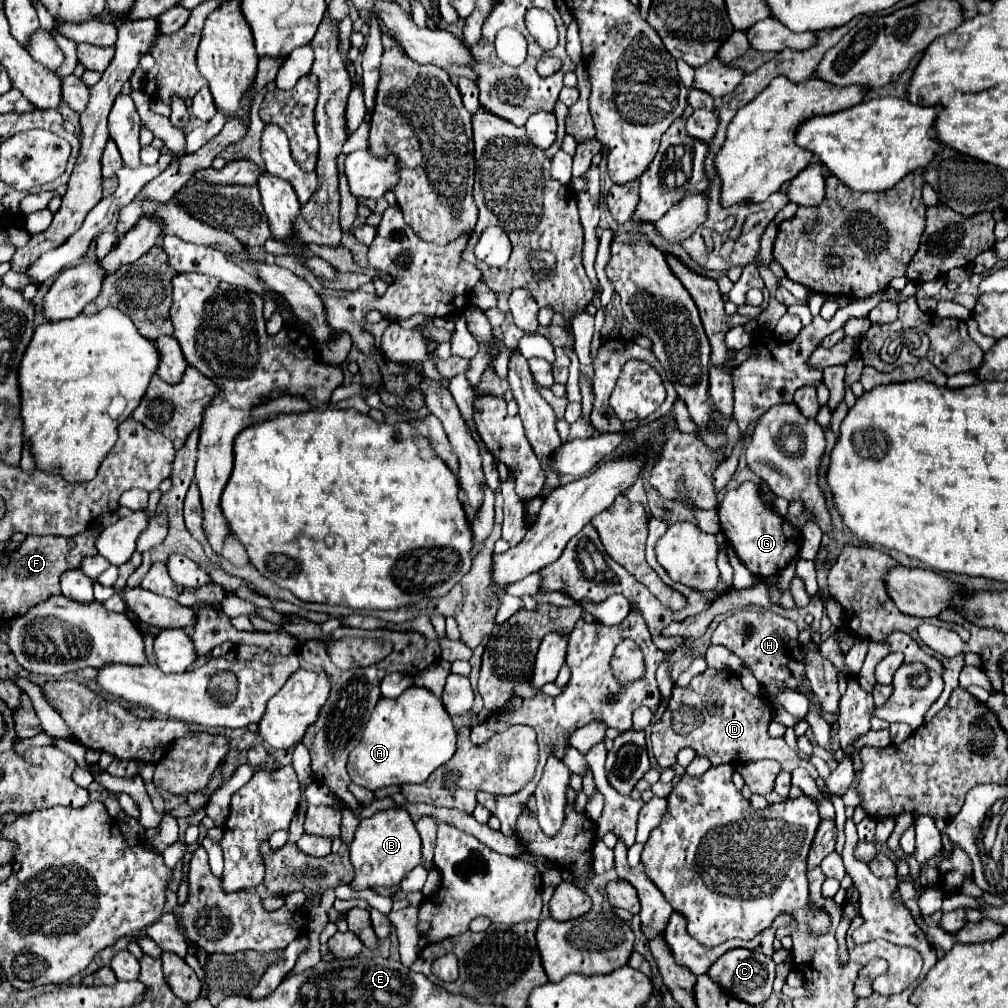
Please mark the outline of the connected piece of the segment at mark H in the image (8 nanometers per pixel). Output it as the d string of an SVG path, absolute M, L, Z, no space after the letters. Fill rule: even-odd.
M743 610L743 612L735 612L727 620L723 620L717 626L717 630L713 632L711 642L723 644L731 652L735 652L735 656L739 656L743 660L743 664L753 672L753 676L757 678L759 684L763 684L763 686L783 684L785 688L801 692L803 696L807 696L811 702L809 702L809 714L805 720L809 722L815 740L827 748L831 726L829 726L829 722L823 720L819 706L813 702L813 692L809 688L809 680L805 678L805 650L799 644L797 636L799 636L799 628L789 618L783 618L771 610L763 610L763 612ZM789 660L795 660L797 666L787 666Z

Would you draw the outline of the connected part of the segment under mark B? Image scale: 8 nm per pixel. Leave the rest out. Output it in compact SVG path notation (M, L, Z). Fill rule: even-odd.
M403 808L381 810L373 814L373 818L361 820L349 848L355 868L355 880L350 885L355 890L399 886L399 882L421 862L421 836Z

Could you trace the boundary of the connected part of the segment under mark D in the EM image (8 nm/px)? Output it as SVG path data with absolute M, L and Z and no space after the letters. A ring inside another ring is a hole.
M705 670L693 676L693 680L687 686L679 684L673 686L667 710L651 732L653 754L661 768L671 768L677 762L677 752L689 746L699 756L709 758L713 766L745 764L753 760L771 758L781 764L781 770L793 772L795 768L803 766L807 768L811 778L817 778L817 770L807 758L791 750L783 738L769 738L767 726L771 722L771 716L773 716L771 702L747 694L735 672Z

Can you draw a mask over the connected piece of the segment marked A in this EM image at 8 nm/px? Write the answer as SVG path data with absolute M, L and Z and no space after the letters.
M411 686L397 698L381 698L381 702L377 702L363 740L349 756L347 770L355 784L369 790L395 784L419 784L425 782L433 770L453 758L455 748L457 730L443 700L427 688Z

